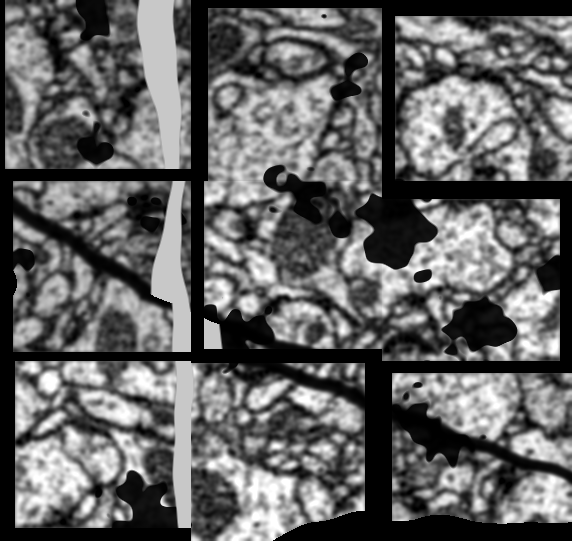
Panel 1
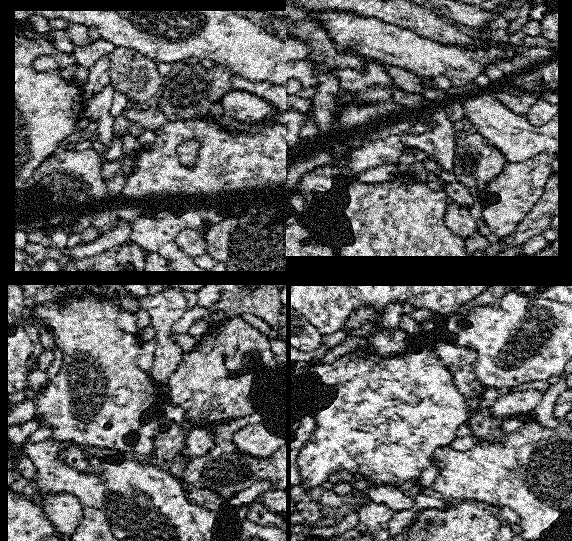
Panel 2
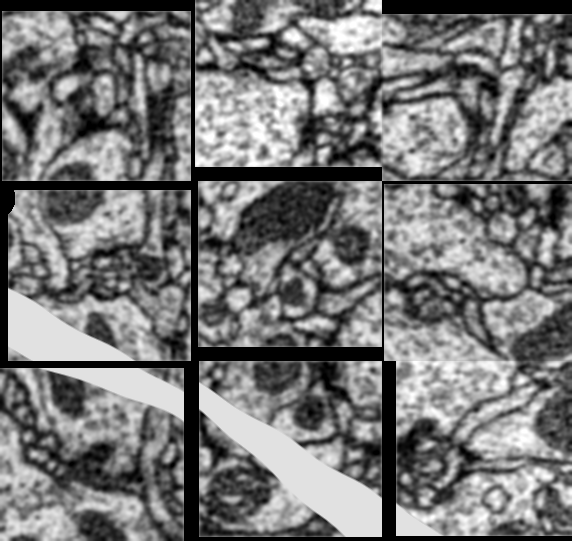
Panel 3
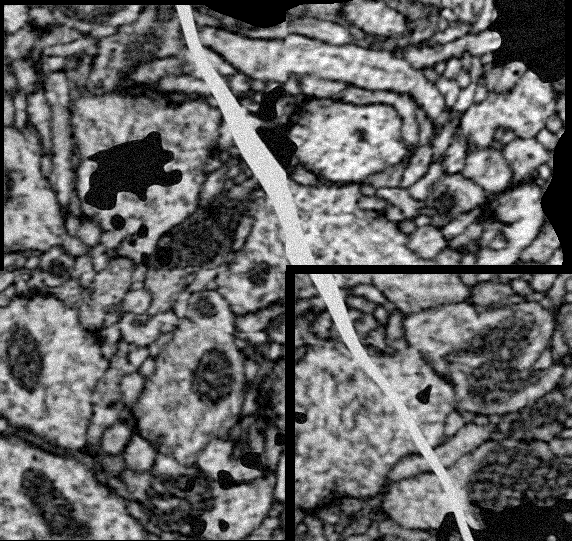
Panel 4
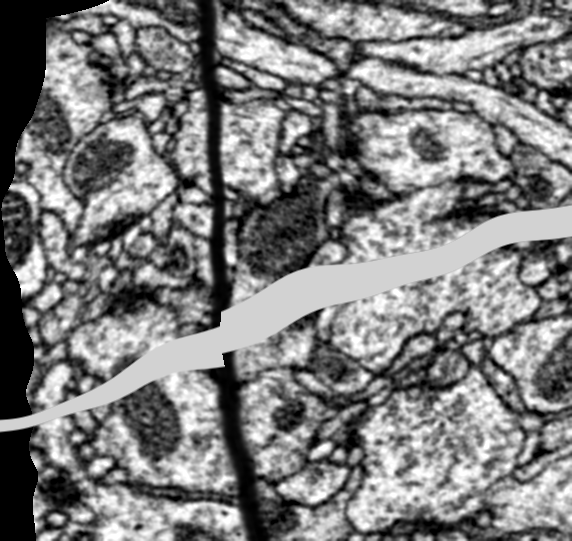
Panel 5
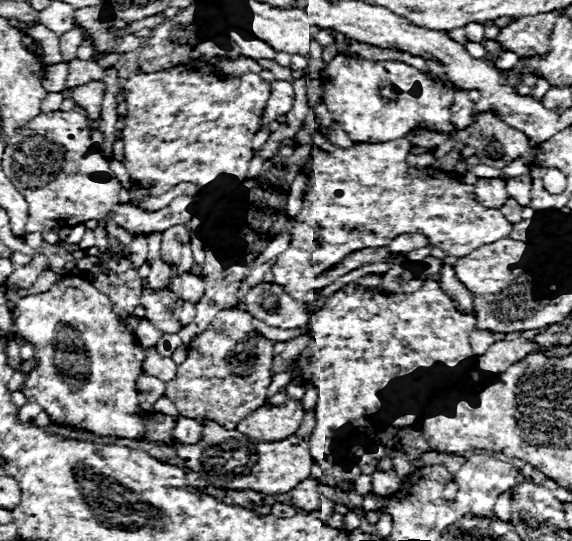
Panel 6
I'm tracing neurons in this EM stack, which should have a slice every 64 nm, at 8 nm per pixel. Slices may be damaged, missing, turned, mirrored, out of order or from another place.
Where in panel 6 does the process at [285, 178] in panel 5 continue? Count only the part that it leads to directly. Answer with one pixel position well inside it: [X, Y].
[263, 133]

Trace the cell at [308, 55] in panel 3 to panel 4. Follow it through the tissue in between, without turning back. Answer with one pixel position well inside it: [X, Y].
[238, 85]

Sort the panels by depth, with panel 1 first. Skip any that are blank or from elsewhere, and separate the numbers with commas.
1, 2, 5, 6, 4, 3

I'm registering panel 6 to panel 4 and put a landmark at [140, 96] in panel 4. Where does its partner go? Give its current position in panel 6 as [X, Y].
[195, 69]

